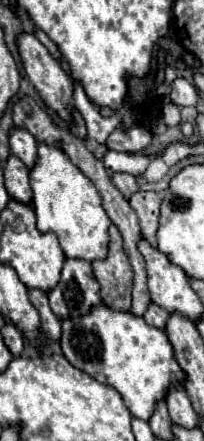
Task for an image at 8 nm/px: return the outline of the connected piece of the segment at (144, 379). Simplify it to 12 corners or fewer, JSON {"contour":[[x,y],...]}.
{"contour":[[100,303],[60,321],[66,359],[148,421],[184,379],[166,333]]}

